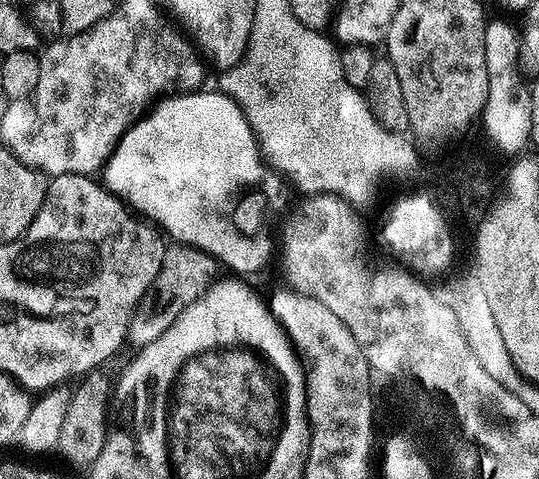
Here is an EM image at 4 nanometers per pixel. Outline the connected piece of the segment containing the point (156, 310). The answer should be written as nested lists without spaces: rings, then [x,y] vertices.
[[[168,247],[159,276],[155,279],[153,295],[131,320],[127,331],[128,341],[138,346],[157,342],[157,338],[161,338],[161,334],[165,334],[165,330],[169,330],[169,326],[173,326],[173,322],[177,322],[177,318],[189,306],[193,306],[193,302],[197,302],[206,292],[211,291],[218,272],[221,272],[220,265],[211,256],[198,252],[195,248]]]

